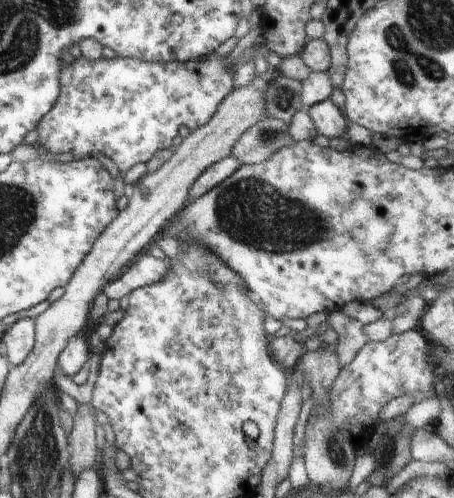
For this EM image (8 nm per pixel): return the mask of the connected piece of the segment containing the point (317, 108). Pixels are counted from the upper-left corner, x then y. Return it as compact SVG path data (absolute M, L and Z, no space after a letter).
M332 100L318 102L306 109L319 134L328 138L346 137L348 118L342 109L336 107Z

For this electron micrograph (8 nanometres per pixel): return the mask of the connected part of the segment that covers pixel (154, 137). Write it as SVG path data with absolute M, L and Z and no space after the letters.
M214 55L202 58L202 60L194 60L190 62L144 62L144 60L134 60L134 58L101 58L100 60L94 60L92 64L86 60L86 58L75 59L72 64L64 62L62 72L60 72L59 84L60 93L59 98L56 100L56 104L50 112L44 115L44 118L40 120L38 126L35 128L38 131L37 143L40 144L40 150L51 154L62 154L62 152L72 152L75 160L87 159L94 157L95 154L104 154L116 163L116 166L124 174L127 170L130 170L134 164L140 164L140 162L148 162L163 148L172 148L184 132L192 132L203 127L211 118L212 115L218 109L218 104L233 92L234 84L232 84L233 74L226 68L224 59L215 57Z

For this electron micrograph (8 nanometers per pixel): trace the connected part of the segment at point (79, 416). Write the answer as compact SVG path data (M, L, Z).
M78 405L78 409L73 415L73 430L69 434L69 446L71 451L71 457L69 458L69 466L75 474L75 480L77 474L81 473L84 469L93 468L95 456L97 453L96 448L96 425L94 421L94 414L88 405Z

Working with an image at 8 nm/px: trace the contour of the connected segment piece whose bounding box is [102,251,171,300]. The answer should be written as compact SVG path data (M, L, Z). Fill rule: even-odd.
M146 251L137 255L133 263L117 278L107 284L102 292L110 299L120 300L140 287L147 287L160 281L171 272L171 259L157 259Z

